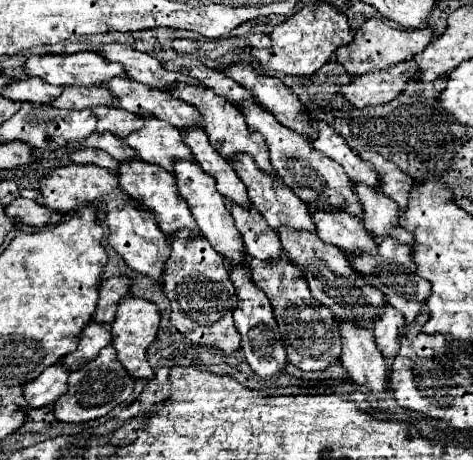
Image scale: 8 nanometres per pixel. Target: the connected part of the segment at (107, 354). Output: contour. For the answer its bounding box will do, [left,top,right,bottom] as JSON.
[54,345,134,423]

